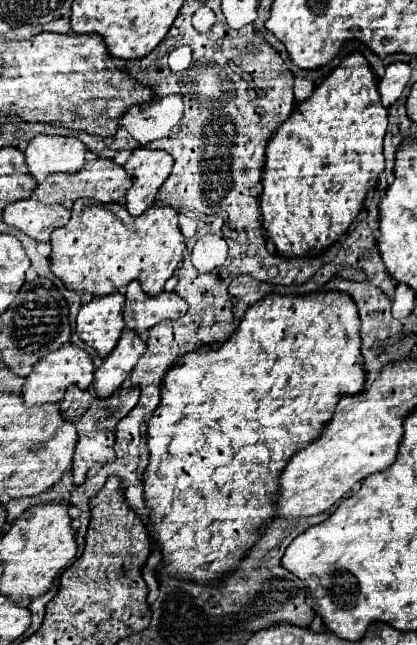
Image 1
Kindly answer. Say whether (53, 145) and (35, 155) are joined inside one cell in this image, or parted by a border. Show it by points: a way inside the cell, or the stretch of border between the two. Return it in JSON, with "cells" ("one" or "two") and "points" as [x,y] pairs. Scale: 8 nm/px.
{"cells":"one","points":[[42,152]]}

